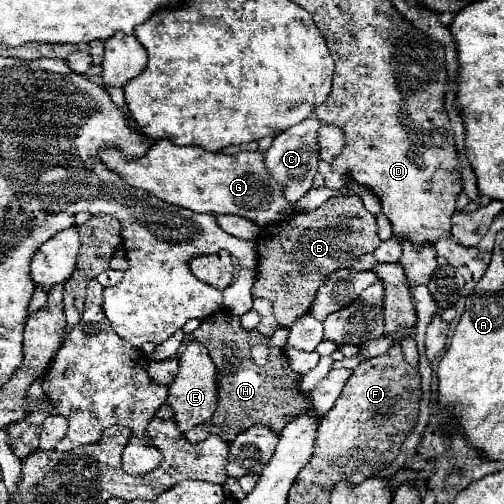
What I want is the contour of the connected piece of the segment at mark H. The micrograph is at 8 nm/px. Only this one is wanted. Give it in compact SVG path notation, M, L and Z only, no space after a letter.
M221 310L201 320L201 326L191 334L191 338L201 342L207 348L211 360L215 360L215 366L219 368L221 376L221 388L219 406L213 418L209 420L209 424L201 424L195 430L189 430L185 434L189 442L205 440L207 432L217 432L225 442L231 442L237 434L241 434L241 430L247 430L253 424L267 426L279 434L293 418L305 412L309 414L311 398L301 392L301 374L289 368L289 360L279 348L271 348L269 364L255 366L251 362L251 348L259 342L265 342L267 338L261 336L257 330L243 330L239 326L239 316Z

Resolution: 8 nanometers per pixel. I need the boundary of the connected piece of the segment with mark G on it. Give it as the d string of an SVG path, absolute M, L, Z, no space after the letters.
M159 140L155 142L149 152L133 162L125 162L125 158L115 150L101 150L101 160L115 170L129 186L133 188L141 188L147 190L151 194L155 194L157 198L165 200L167 204L173 206L183 206L189 208L193 212L207 212L207 214L235 214L235 216L243 216L259 226L267 226L277 222L283 214L291 212L293 206L289 202L285 202L285 196L281 194L281 186L279 182L273 182L273 176L269 174L265 160L263 160L263 152L239 152L233 156L225 156L225 154L215 154L215 152L207 152L201 146L177 146L169 140Z

